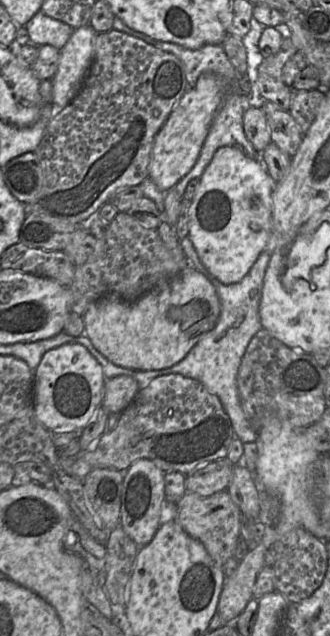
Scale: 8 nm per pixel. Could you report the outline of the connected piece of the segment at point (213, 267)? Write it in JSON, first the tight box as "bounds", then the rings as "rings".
{"bounds":[188,148,275,285],"rings":[[[218,148],[199,178],[199,186],[191,201],[188,238],[209,273],[225,285],[240,282],[250,271],[259,255],[266,250],[273,234],[273,190],[275,183],[254,159],[239,150]]]}

